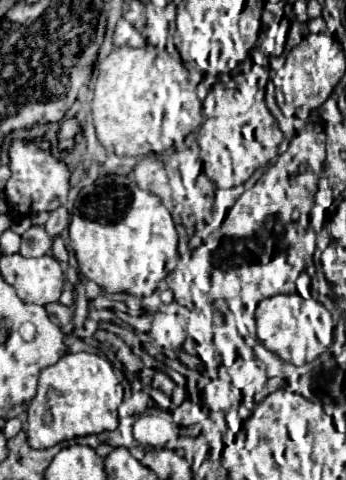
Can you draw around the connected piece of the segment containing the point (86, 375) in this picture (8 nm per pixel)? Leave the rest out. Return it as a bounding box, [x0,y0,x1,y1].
[27,352,123,450]

